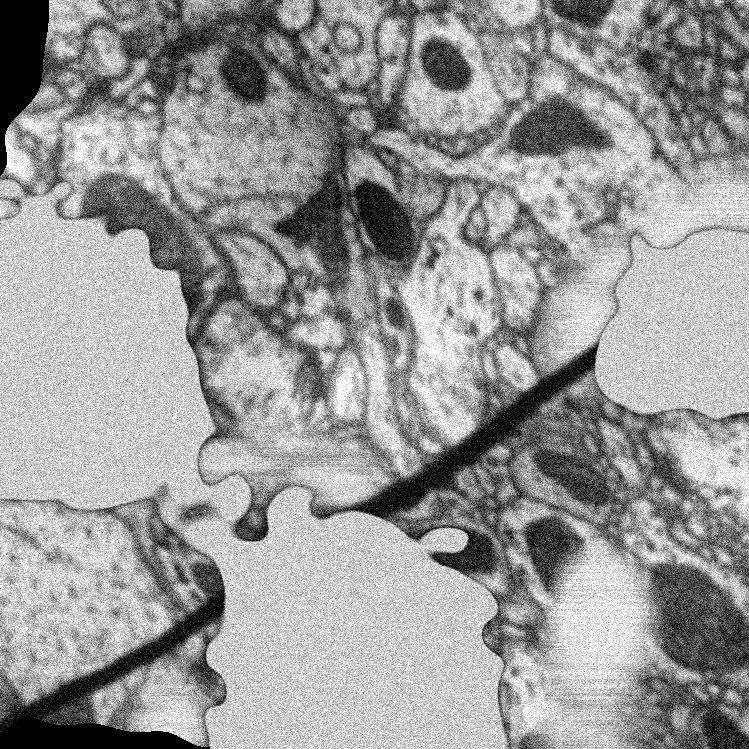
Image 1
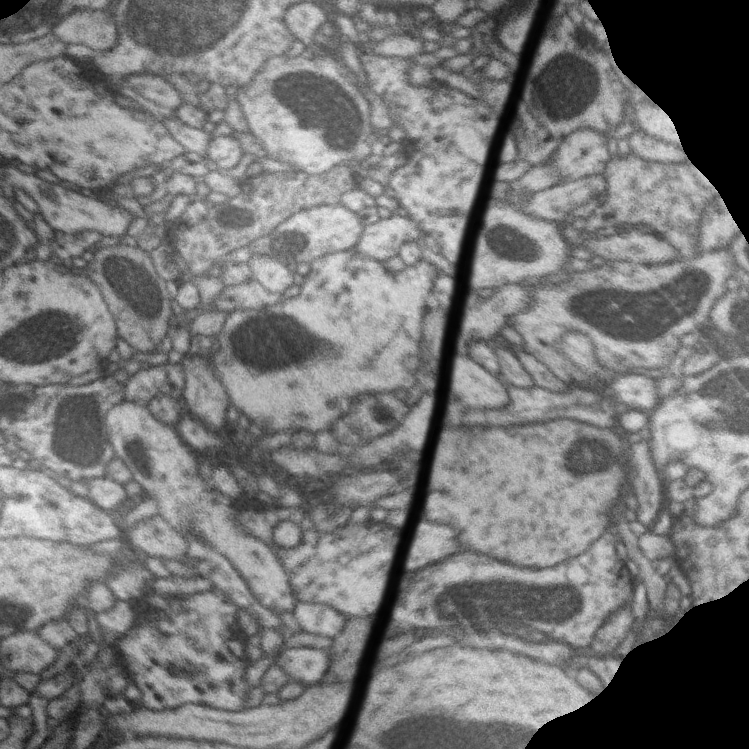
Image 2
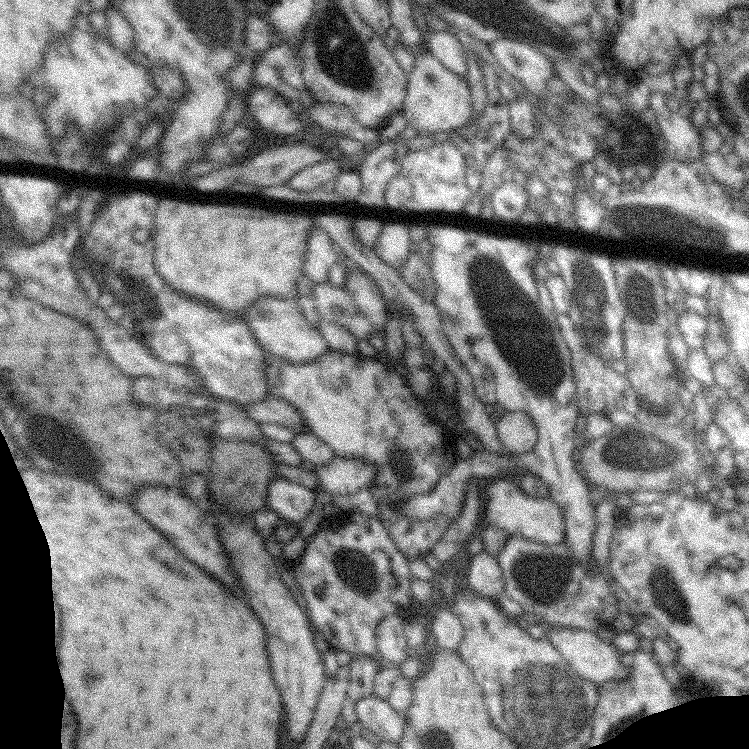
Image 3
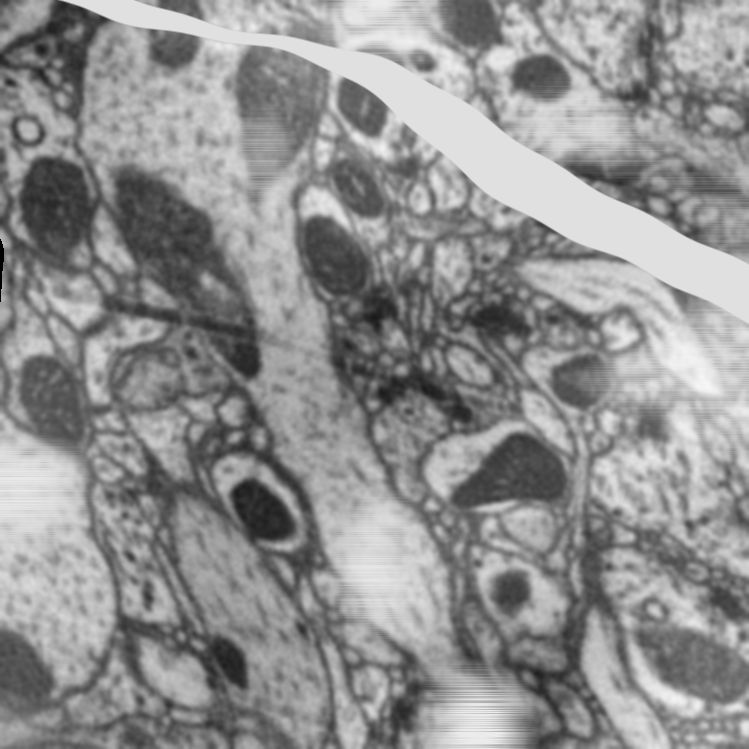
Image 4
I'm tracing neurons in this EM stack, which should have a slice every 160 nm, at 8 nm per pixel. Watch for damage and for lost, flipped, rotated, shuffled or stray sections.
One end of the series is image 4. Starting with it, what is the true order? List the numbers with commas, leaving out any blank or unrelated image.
4, 1, 2, 3

